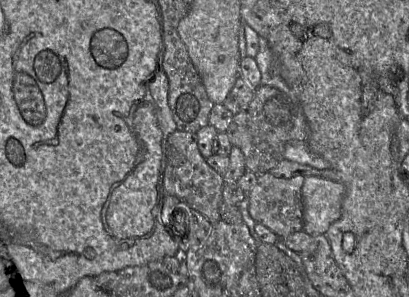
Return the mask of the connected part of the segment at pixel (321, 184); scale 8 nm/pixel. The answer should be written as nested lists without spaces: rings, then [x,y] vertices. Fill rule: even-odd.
[[[307,176],[302,186],[303,201],[303,231],[311,236],[325,234],[332,223],[341,215],[342,201],[345,195],[345,186],[323,177]]]

